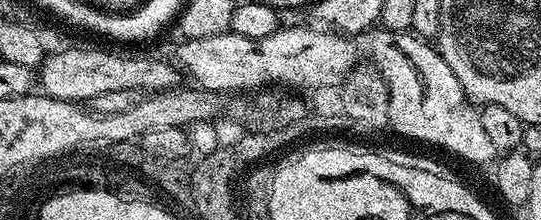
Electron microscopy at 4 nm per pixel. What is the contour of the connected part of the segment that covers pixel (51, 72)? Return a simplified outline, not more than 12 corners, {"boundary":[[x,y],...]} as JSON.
{"boundary":[[62,49],[36,69],[52,99],[173,90],[173,60]]}

